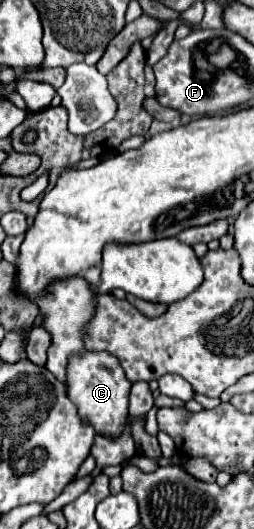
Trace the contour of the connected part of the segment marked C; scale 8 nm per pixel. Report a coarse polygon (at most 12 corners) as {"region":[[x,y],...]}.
{"region":[[77,352],[67,394],[99,434],[123,430],[131,382],[109,352]]}

